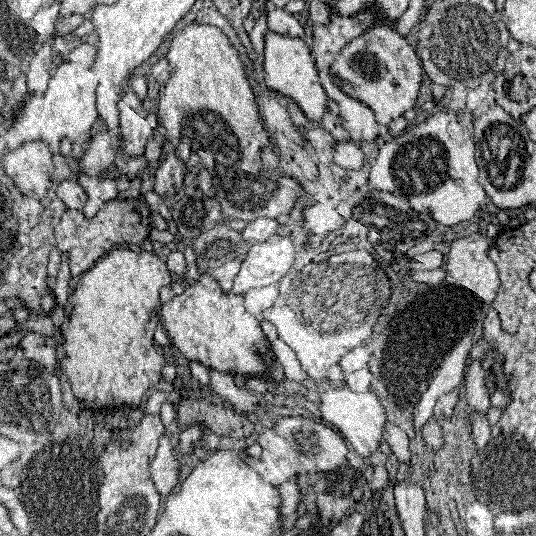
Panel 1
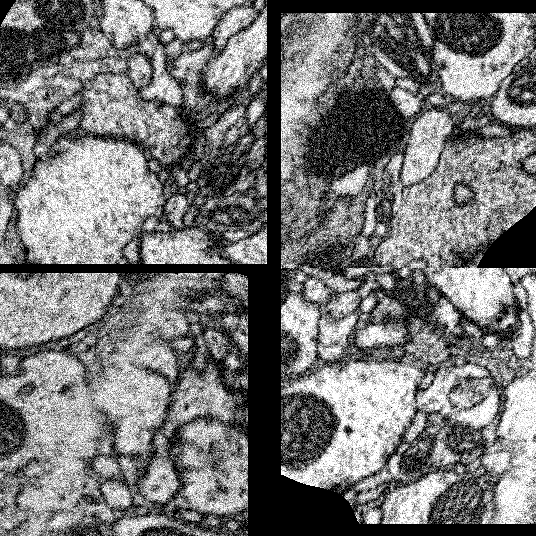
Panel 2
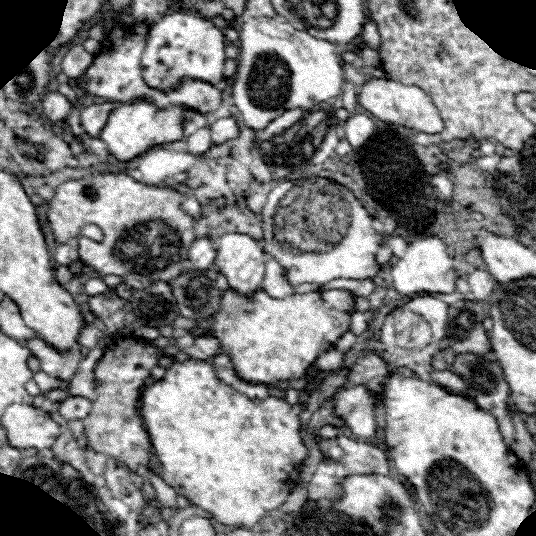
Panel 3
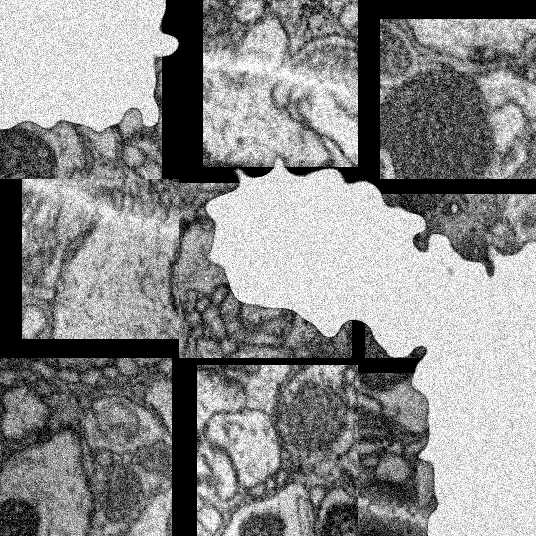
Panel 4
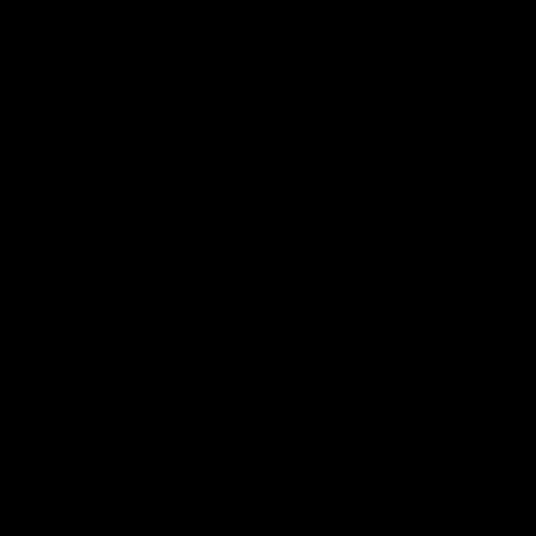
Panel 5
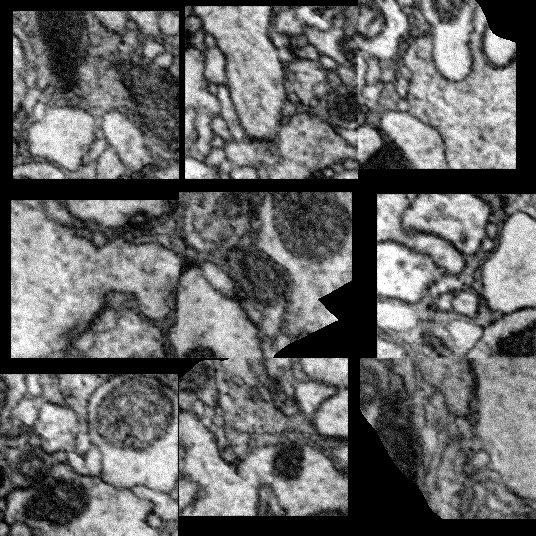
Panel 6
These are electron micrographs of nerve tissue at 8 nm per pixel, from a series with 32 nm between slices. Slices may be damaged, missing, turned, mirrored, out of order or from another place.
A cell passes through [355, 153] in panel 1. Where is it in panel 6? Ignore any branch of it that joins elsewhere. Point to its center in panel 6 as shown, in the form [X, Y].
[465, 302]

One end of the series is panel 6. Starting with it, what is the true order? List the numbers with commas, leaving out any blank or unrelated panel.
6, 4, 3, 2, 1

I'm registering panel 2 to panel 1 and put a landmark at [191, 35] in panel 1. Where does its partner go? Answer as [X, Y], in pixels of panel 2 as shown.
[53, 356]

